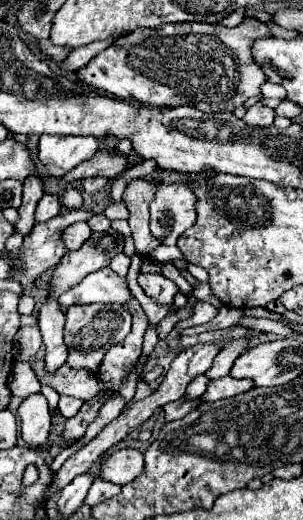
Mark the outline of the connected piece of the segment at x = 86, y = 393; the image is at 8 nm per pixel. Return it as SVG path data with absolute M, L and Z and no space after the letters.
M36 361L32 369L36 371L40 383L54 387L58 391L58 395L68 395L68 397L88 401L100 391L98 377L88 371L76 371L76 369L70 369L68 365L62 365L54 375L48 375L44 371L42 361Z

